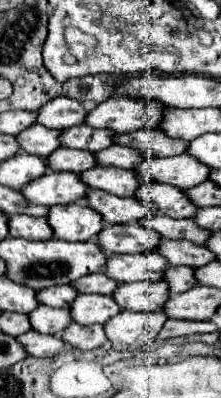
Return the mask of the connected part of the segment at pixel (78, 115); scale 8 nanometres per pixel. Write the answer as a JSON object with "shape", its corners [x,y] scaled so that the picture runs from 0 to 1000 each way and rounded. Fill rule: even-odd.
{"shape":[[[249,246],[176,276],[167,307],[213,322],[294,327],[376,312],[385,296],[394,296],[394,271],[376,266],[376,256],[312,246]]]}

